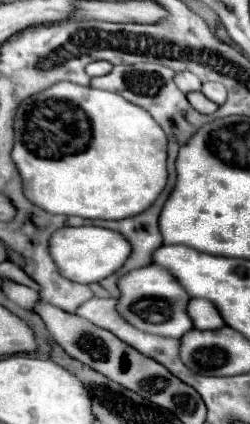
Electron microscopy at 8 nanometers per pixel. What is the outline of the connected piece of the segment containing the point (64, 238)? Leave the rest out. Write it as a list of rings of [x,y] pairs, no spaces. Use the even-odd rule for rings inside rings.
[[[63,226],[59,228],[57,234],[49,238],[49,254],[57,264],[57,270],[61,272],[61,276],[79,284],[99,282],[109,274],[117,272],[127,260],[129,252],[131,252],[131,246],[121,234],[99,226],[81,226],[81,228]]]

